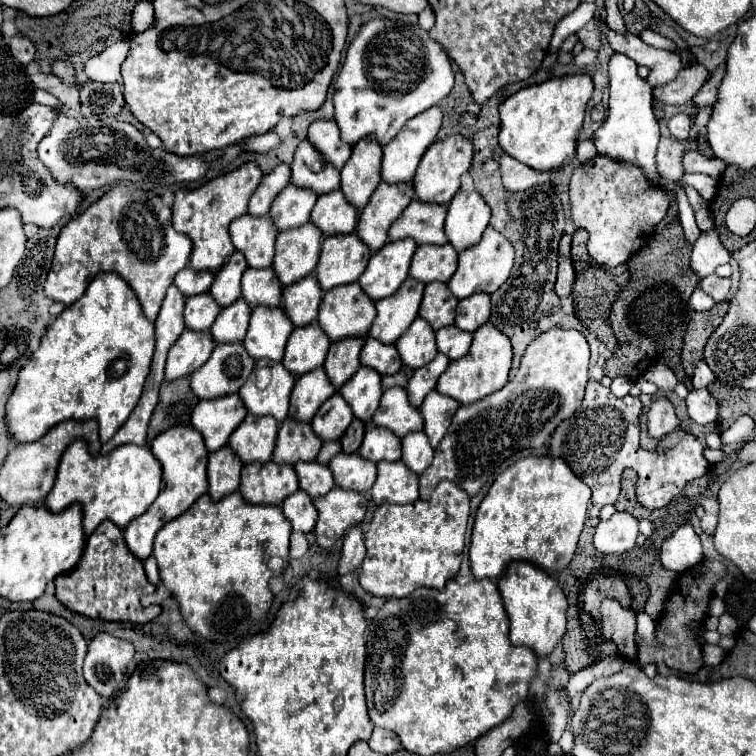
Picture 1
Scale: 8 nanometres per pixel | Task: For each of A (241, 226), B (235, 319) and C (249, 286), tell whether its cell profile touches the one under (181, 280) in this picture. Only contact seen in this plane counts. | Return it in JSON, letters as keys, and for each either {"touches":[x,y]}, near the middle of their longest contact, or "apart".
{"A":"apart","B":"apart","C":"apart"}

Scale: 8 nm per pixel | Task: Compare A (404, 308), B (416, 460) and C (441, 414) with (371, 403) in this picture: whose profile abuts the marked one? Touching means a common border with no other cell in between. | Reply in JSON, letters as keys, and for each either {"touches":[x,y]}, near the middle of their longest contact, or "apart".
{"A":"apart","B":"apart","C":"apart"}

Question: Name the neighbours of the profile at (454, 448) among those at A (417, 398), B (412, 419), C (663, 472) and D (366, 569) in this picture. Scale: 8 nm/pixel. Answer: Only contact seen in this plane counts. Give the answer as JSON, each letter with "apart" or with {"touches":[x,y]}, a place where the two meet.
{"A":"apart","B":"apart","C":{"touches":[571,414]},"D":{"touches":[448,480]}}

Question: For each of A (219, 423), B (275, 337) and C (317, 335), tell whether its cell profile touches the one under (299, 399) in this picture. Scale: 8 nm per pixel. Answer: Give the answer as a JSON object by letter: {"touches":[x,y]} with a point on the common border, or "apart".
{"A":"apart","B":"apart","C":{"touches":[309,372]}}

